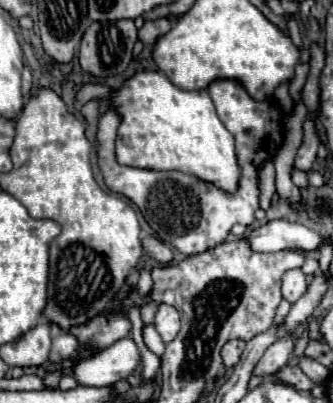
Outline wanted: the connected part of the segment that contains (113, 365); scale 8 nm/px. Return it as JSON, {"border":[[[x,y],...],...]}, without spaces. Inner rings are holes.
{"border":[[[131,337],[113,343],[109,349],[83,357],[73,369],[75,379],[81,385],[113,385],[127,379],[133,371],[141,367],[141,353]]]}

